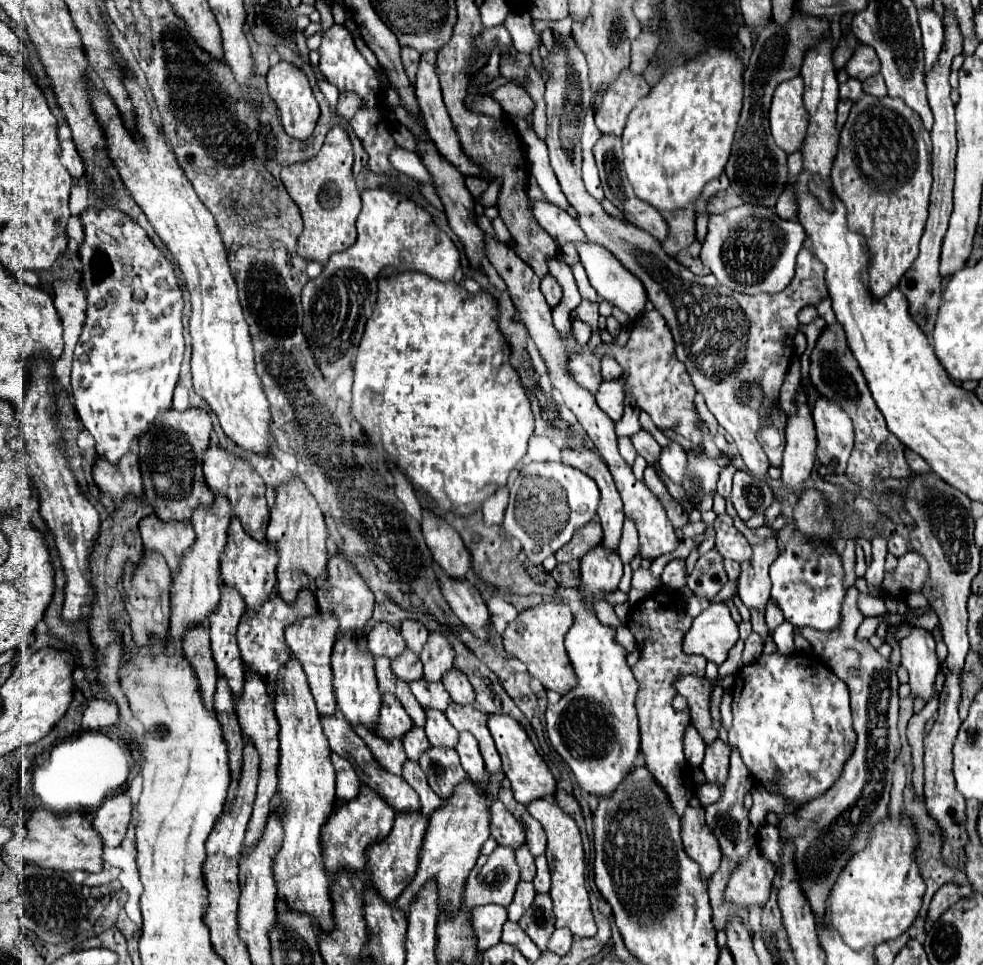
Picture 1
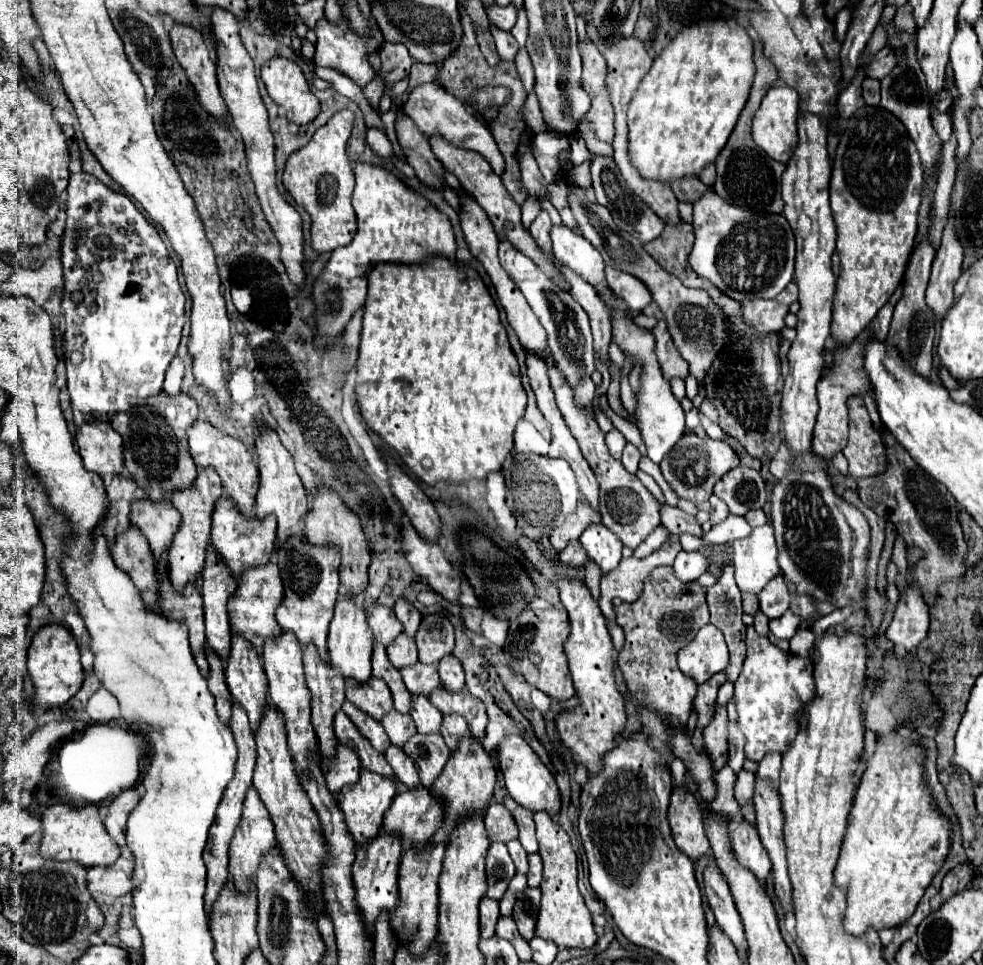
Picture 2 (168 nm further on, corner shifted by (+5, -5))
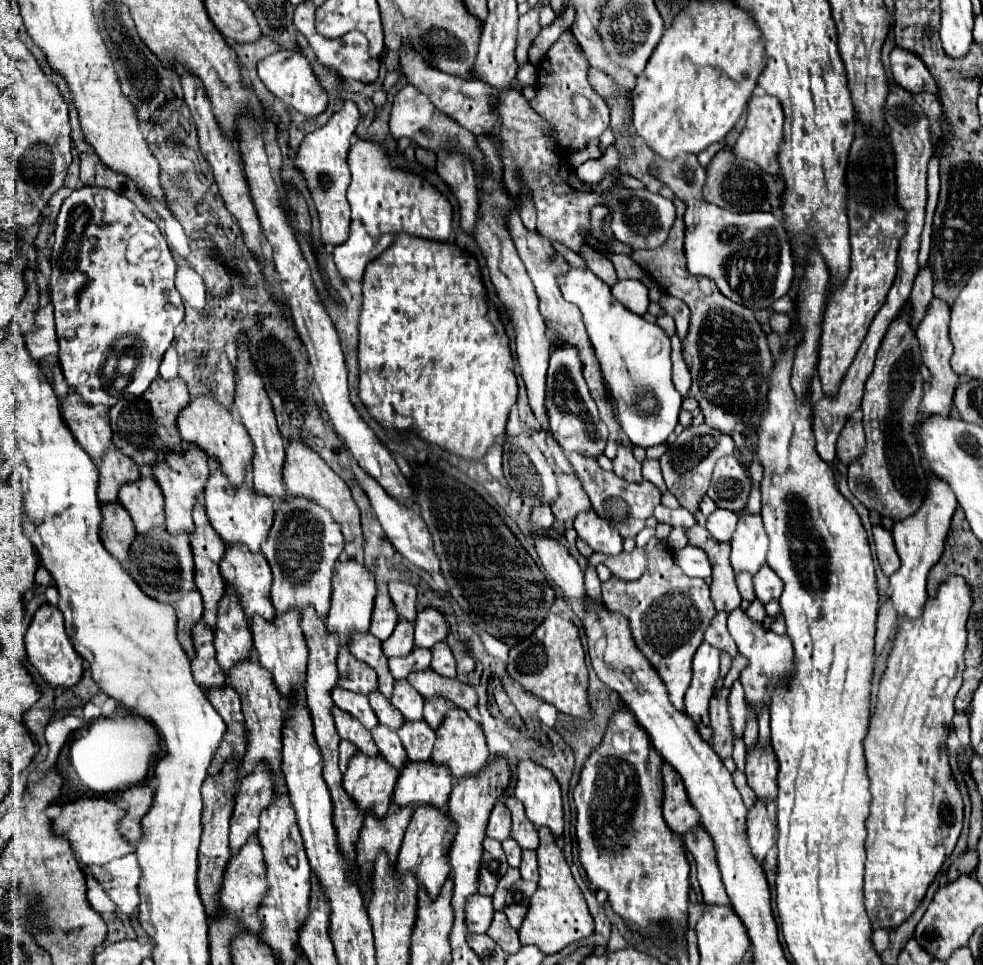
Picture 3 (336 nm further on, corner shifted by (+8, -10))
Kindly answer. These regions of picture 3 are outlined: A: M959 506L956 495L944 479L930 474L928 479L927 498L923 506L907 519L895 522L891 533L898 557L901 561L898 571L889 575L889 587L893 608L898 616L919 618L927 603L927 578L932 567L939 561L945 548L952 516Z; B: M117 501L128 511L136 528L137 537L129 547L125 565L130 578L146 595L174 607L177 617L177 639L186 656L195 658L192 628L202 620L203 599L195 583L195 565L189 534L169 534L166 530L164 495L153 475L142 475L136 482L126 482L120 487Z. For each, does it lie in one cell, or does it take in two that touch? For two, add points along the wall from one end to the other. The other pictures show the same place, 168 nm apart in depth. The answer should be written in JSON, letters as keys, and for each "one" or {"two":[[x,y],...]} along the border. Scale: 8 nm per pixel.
{"A":"one","B":{"two":[[164,526],[156,525],[145,533],[137,533]]}}

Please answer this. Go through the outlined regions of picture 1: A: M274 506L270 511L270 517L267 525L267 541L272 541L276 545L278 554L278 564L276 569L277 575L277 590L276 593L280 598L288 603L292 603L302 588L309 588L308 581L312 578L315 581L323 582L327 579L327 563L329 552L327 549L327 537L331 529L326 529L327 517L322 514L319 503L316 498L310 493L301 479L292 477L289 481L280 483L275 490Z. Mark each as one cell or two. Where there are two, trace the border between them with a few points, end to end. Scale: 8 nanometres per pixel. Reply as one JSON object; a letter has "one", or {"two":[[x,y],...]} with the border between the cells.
{"A":"one"}

